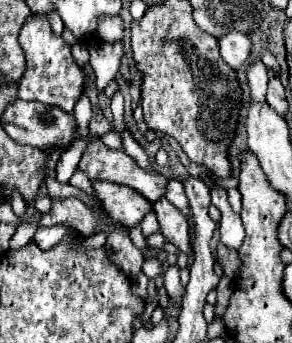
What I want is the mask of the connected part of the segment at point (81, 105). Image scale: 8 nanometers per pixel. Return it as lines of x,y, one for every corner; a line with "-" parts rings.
83,92
83,96
77,100
73,112
75,112
75,118
77,118
77,126
87,128
87,122
91,120
91,102
89,102
89,98
87,98
85,92

